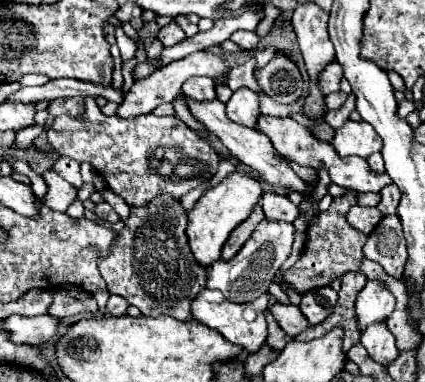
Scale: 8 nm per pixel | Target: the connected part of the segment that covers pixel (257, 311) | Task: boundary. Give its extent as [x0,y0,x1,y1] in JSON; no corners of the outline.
[192,288,270,352]

